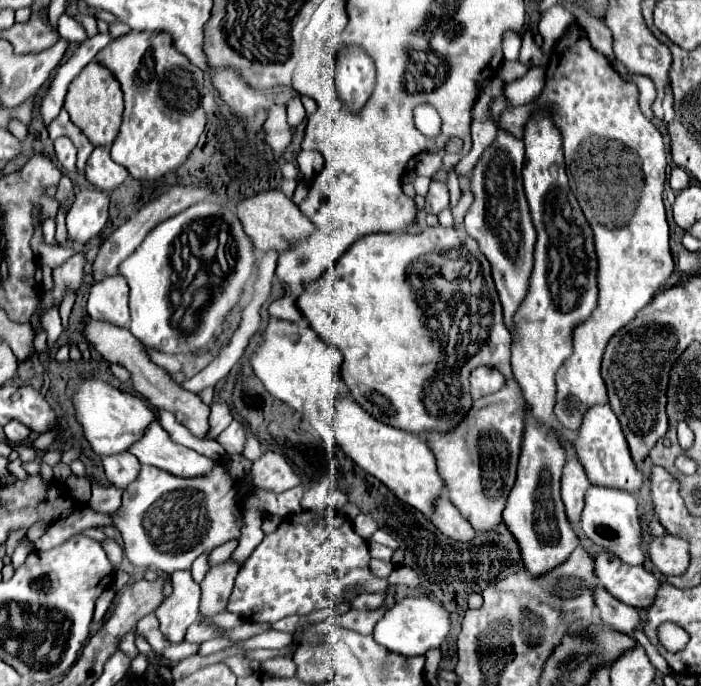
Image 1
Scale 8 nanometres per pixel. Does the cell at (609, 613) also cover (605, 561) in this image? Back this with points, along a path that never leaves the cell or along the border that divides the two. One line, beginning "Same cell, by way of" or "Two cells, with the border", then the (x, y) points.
Two cells, with the border (599, 584), (616, 599), (640, 611)

